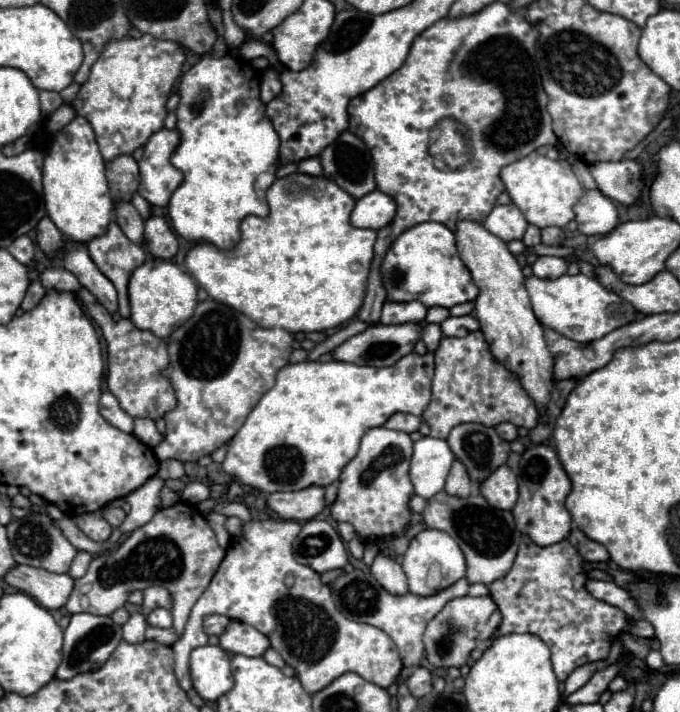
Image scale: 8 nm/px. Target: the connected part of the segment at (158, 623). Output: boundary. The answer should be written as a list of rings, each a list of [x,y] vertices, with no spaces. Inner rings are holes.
[[[162,607],[154,609],[154,611],[146,617],[146,621],[148,621],[148,625],[152,625],[152,627],[162,627],[162,629],[170,629],[170,627],[172,627],[172,615],[170,615],[168,609],[162,609]]]

